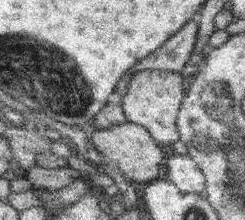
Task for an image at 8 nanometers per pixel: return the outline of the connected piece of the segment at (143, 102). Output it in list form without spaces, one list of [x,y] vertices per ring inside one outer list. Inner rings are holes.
[[[142,70],[133,74],[127,86],[128,92],[118,99],[127,121],[146,128],[150,137],[160,146],[171,145],[180,139],[177,114],[185,97],[182,82],[184,78],[175,71]]]

